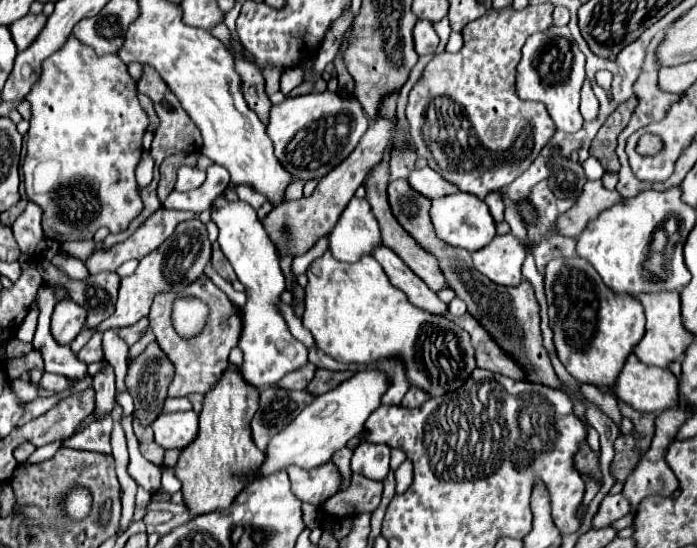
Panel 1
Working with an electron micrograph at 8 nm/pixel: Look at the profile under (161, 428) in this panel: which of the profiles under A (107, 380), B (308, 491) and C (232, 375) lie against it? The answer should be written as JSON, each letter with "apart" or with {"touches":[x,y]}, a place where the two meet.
{"A":"apart","B":"apart","C":{"touches":[197,434]}}

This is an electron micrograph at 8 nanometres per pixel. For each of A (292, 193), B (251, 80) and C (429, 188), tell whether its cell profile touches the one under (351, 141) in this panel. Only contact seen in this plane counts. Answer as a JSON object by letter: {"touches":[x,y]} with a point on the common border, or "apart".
{"A":{"touches":[299,179]},"B":{"touches":[268,115]},"C":"apart"}

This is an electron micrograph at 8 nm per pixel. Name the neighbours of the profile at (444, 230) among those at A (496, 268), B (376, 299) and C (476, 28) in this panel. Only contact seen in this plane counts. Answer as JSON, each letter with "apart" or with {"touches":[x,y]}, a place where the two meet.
{"A":{"touches":[485,244]},"B":"apart","C":{"touches":[472,194]}}

